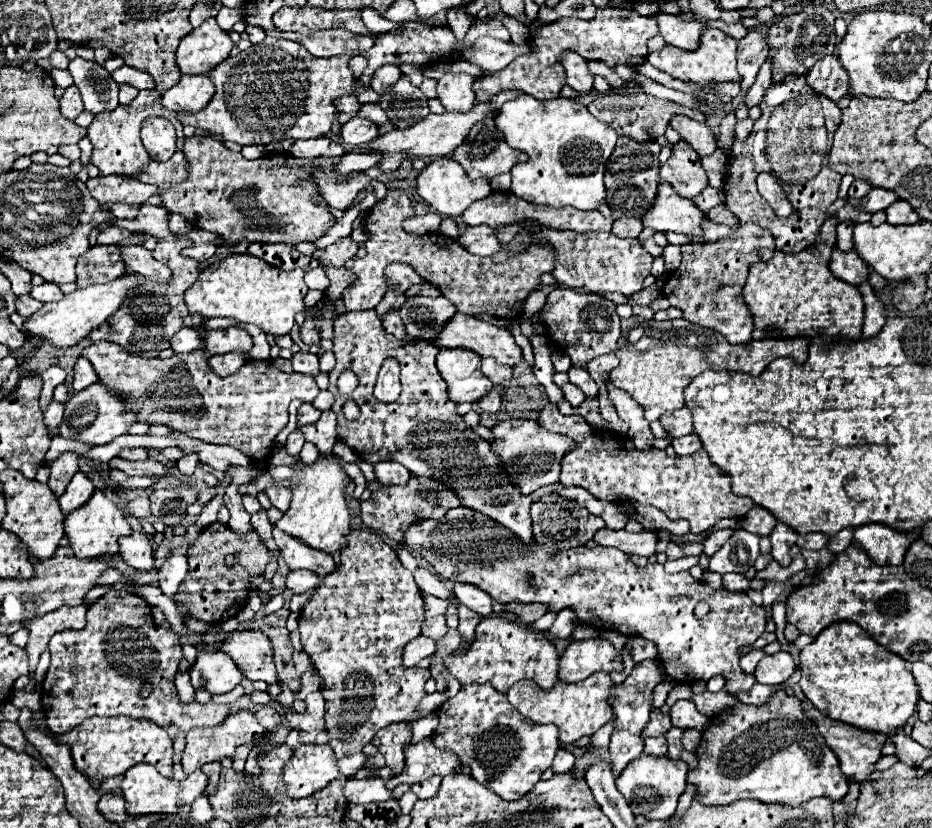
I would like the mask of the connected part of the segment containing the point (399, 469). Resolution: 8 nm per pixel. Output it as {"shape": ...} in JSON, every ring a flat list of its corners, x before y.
{"shape":[[398,462,376,464,374,466,374,474,376,474,378,482,382,482,384,486,406,486,408,480,412,478,410,472]]}

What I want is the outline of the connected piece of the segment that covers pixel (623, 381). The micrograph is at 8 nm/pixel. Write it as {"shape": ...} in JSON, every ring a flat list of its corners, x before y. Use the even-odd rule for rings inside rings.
{"shape":[[684,318,668,320,668,322,656,322,656,320,642,322,638,330,642,332,642,336,646,336,646,348,642,346,642,350,636,350,634,346,624,346,616,350,614,354,618,356,620,366,610,372,610,382,622,388,624,392,628,392,644,408,644,418,648,422,658,420,664,412,672,412,686,406,682,392,704,370,710,368,736,370,750,376,758,376,774,358,792,356,796,348,800,348,800,352,808,350,808,342,805,338,780,342,780,346,778,342,772,340,750,340,746,344,734,346,728,344,718,332,690,324],[688,340,700,340,700,342,688,342],[786,346,788,346,788,354,786,354]]}

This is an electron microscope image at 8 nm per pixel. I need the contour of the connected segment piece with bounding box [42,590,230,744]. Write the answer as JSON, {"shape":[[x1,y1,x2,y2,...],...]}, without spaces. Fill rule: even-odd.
{"shape":[[106,592,100,596,94,604,88,606,88,624,82,630,66,630,58,632,50,640,50,654,52,654,52,664,48,668,48,674,42,682,42,710,46,714,48,728,54,734,64,734,70,732,74,726,78,726,82,720,90,716,132,716,132,718,148,718,162,726,172,740,182,744,182,736,192,728,192,726,214,726,220,724,226,714,230,714,230,706,226,704,190,704,182,706,176,696,176,686,174,686,174,676,176,668,180,664,182,656,182,644,180,644,180,634,176,634,172,628,164,628,154,624,150,606,142,596,128,594,128,592],[144,684,152,686,152,692,142,698,140,692]]}

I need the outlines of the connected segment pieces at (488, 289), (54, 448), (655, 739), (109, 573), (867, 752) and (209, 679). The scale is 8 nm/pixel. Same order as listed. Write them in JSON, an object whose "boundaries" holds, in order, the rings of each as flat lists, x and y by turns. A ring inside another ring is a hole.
{"boundaries":[[[388,190,384,200,378,200,372,206,372,210,366,214,364,218,364,230,368,234,368,240,364,242,366,256,354,260,352,272,356,274,356,280,342,292,346,310,374,308,382,300,388,288,384,276,386,266,392,262,400,262,412,266,424,282,430,282,440,290,446,290,450,286,450,302,456,306,456,310,474,316,490,314,504,320,516,320,522,314,528,294,536,286,540,286,540,276,544,272,554,270,556,254,548,244,532,242,526,246,524,252,512,256,508,252,508,244,518,236,518,232,524,232,524,228,538,226,536,220,518,220,514,224,494,228,494,234,500,242,500,250,492,256,480,258,466,252,456,240,446,238,442,234,424,234,424,236,406,234,402,230,402,220,410,214,412,214,412,202,404,190]],[[58,435,52,438,50,448,44,459,44,463,48,465,50,462,58,458,60,454,67,451,76,452,78,455,80,455,92,448,93,446,84,444,79,440,66,439]],[[652,736,652,738,644,738,644,754,650,756,666,756,668,752,668,744,664,736]],[[109,568,96,581,96,585,112,585,114,583,117,583,121,577,122,577,122,573,119,570,115,568]],[[808,700,802,702,802,708,808,712,810,718,814,718,814,724,818,726,818,732,824,736,826,744,830,748,834,748,834,754,838,756,840,760,840,768,844,772,844,776,848,780,854,780,856,784,862,784,862,782,868,782,870,780,870,774,876,772,876,762,882,754,882,746,886,742,886,734,882,732,868,732,868,730,860,730,860,728,854,728,846,722,838,722,838,720,832,720,828,716,824,716,822,712,818,712]],[[200,650,196,662,190,668,190,682,196,690,208,690,210,694,224,694,238,686,242,672,224,652]]]}

